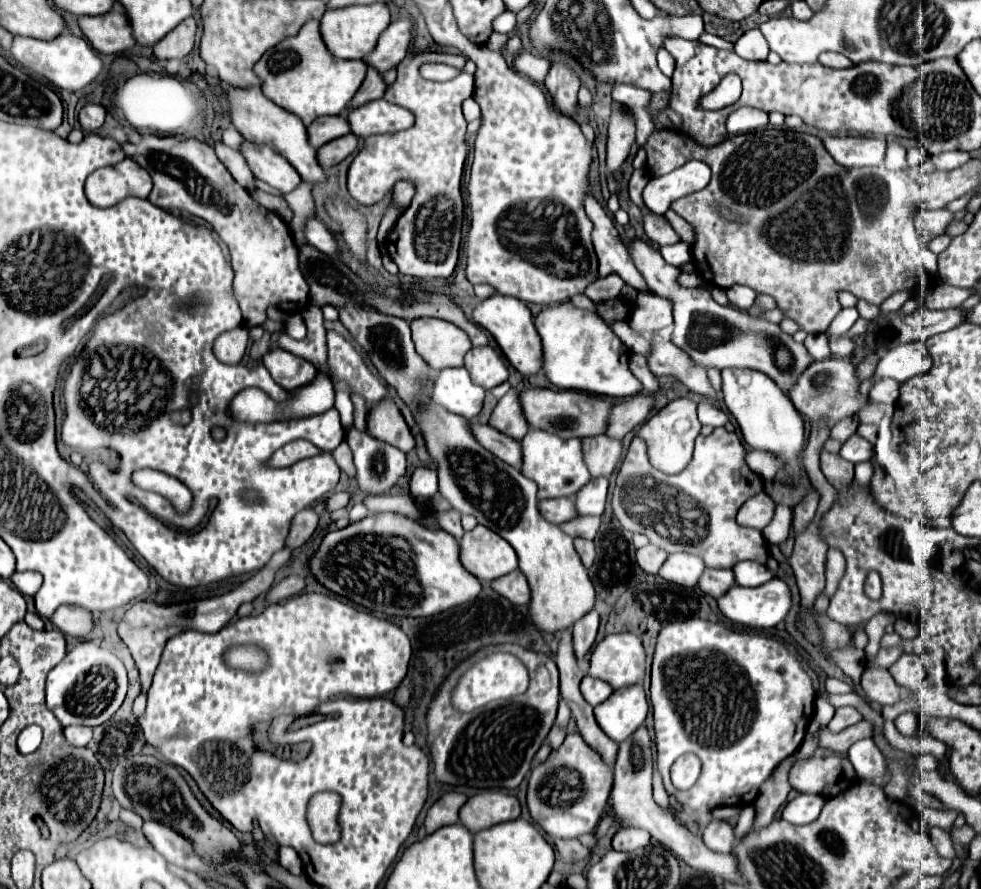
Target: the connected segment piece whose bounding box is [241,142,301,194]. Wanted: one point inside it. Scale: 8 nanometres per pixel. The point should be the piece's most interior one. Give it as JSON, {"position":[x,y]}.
{"position":[267,165]}

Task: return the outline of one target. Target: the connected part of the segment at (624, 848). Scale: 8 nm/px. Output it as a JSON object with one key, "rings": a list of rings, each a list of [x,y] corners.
{"rings":[[[619,828],[617,834],[613,836],[613,848],[619,852],[633,852],[649,844],[651,844],[649,832],[643,832],[639,828]]]}

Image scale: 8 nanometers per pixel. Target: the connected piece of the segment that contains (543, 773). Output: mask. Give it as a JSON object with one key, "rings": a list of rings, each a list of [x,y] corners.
{"rings":[[[567,734],[559,750],[551,752],[549,758],[531,772],[527,790],[531,818],[553,838],[577,840],[583,834],[593,834],[607,806],[611,784],[611,768],[599,754],[585,744],[581,734]]]}

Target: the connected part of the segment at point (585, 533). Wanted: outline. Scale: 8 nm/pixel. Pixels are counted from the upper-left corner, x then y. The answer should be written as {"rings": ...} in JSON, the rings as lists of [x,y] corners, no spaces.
{"rings":[[[577,516],[569,522],[563,522],[559,528],[563,532],[567,532],[569,536],[577,538],[587,538],[587,540],[593,540],[595,538],[595,532],[599,532],[599,524],[601,524],[601,518],[599,516]]]}

